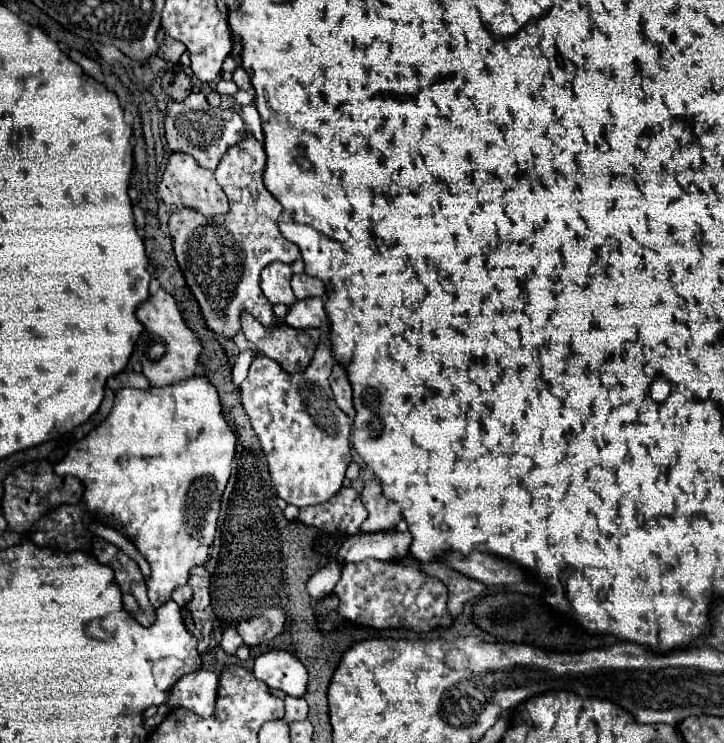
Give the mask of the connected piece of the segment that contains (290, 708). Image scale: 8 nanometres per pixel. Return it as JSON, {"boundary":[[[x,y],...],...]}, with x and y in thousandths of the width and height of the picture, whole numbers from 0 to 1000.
{"boundary":[[[395,937],[392,948],[395,948],[395,961],[392,961],[390,969],[395,969],[398,974],[406,972],[406,969],[423,969],[423,964],[425,964],[425,948],[423,948],[420,939]]]}

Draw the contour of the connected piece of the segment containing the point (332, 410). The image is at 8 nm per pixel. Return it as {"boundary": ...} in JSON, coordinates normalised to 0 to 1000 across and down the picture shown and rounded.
{"boundary":[[[442,460],[420,501],[398,503],[381,485],[354,479],[340,511],[331,517],[334,546],[362,598],[376,651],[390,673],[412,684],[459,670],[472,657],[478,627],[486,619],[486,565],[467,549],[459,533],[453,514],[459,495],[461,485],[456,471]]]}

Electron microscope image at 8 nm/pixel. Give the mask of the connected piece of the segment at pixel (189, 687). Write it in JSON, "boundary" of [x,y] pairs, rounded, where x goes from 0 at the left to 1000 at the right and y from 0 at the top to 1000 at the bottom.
{"boundary":[[[273,902],[251,910],[235,929],[232,953],[254,953],[276,966],[287,966],[296,958],[301,926],[301,907],[287,902]]]}

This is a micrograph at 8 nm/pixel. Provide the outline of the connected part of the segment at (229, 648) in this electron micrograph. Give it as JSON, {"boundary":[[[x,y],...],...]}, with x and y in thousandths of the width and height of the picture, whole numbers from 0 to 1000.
{"boundary":[[[315,843],[315,845],[309,845],[304,869],[312,869],[312,878],[315,878],[315,880],[326,880],[326,872],[329,872],[331,867],[334,867],[334,859],[329,856],[326,845],[323,845],[323,843]]]}

